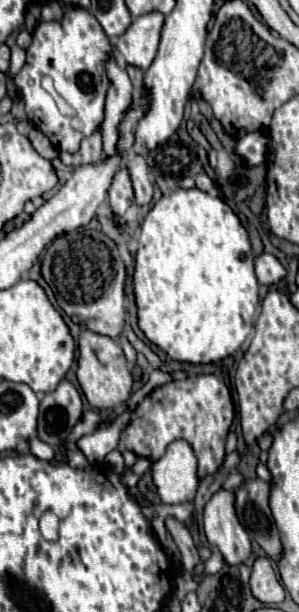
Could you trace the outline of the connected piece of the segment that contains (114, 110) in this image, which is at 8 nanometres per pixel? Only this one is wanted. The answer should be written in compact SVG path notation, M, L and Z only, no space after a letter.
M113 56L107 58L105 62L107 68L107 78L111 82L105 98L105 118L101 124L103 132L103 152L105 154L115 154L115 142L117 142L117 126L125 114L125 110L131 106L133 98L133 88L131 80L125 70L121 70L115 62Z

